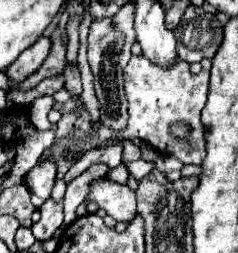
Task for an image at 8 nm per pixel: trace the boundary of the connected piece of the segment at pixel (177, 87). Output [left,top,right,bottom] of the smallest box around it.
[91,55,209,165]

